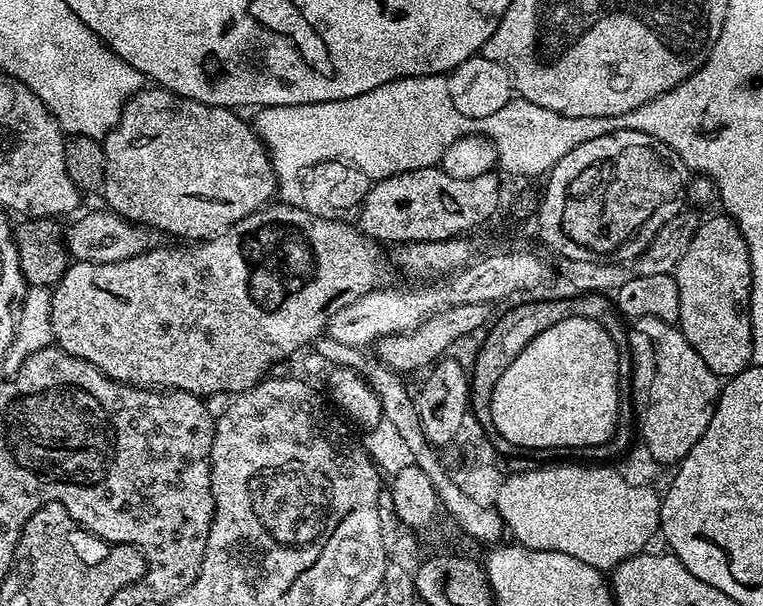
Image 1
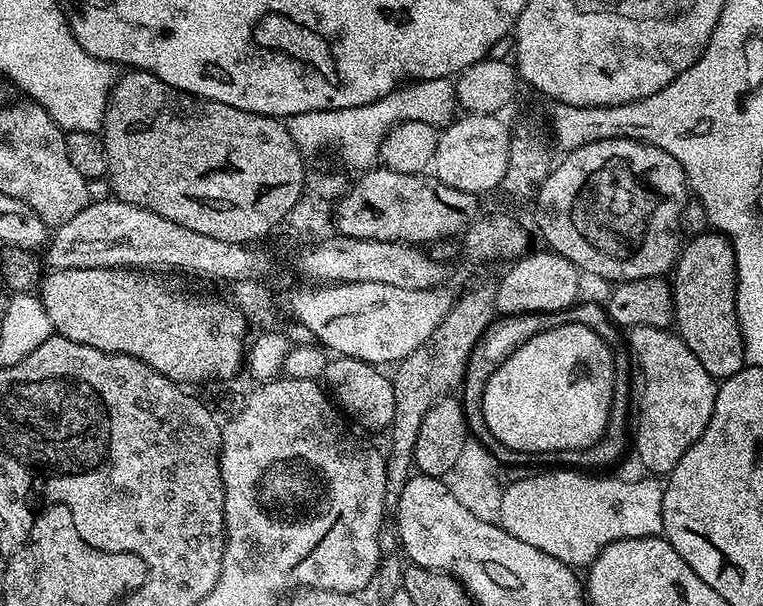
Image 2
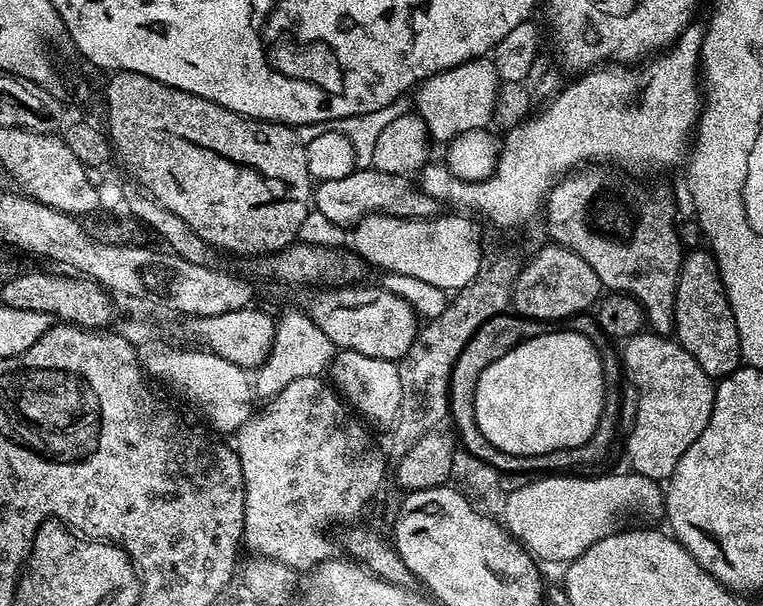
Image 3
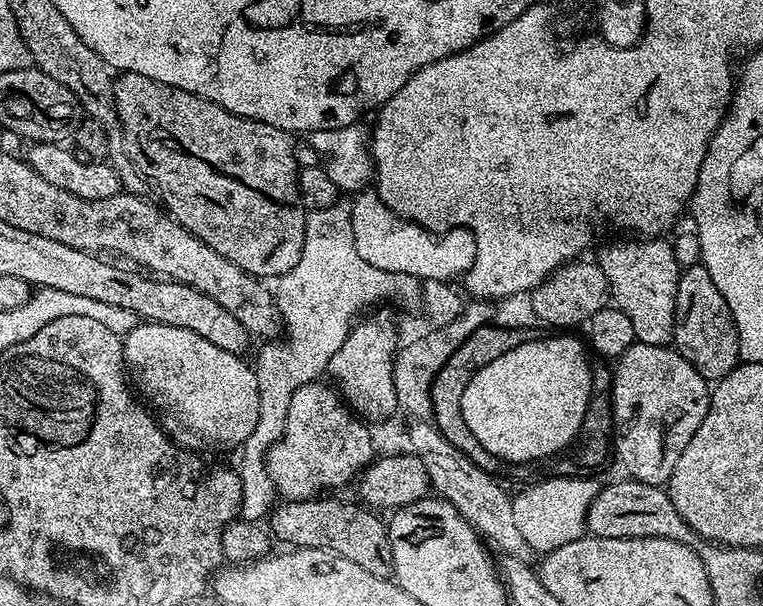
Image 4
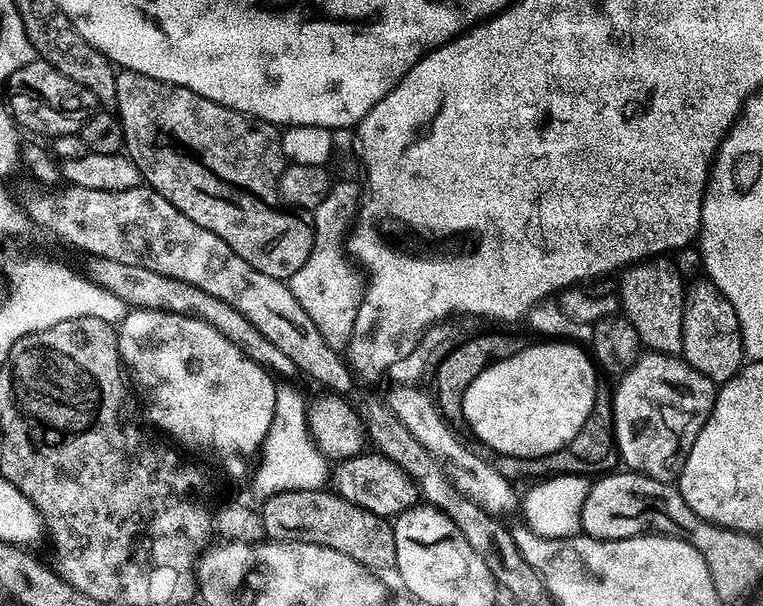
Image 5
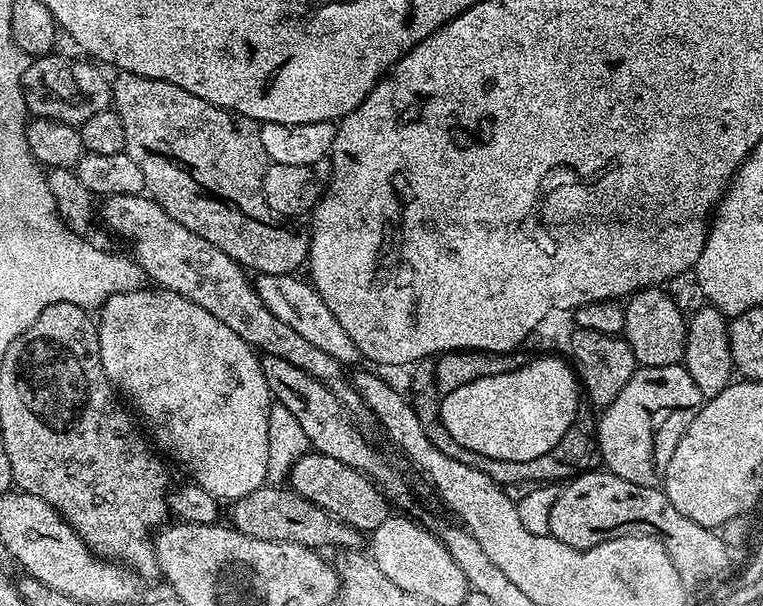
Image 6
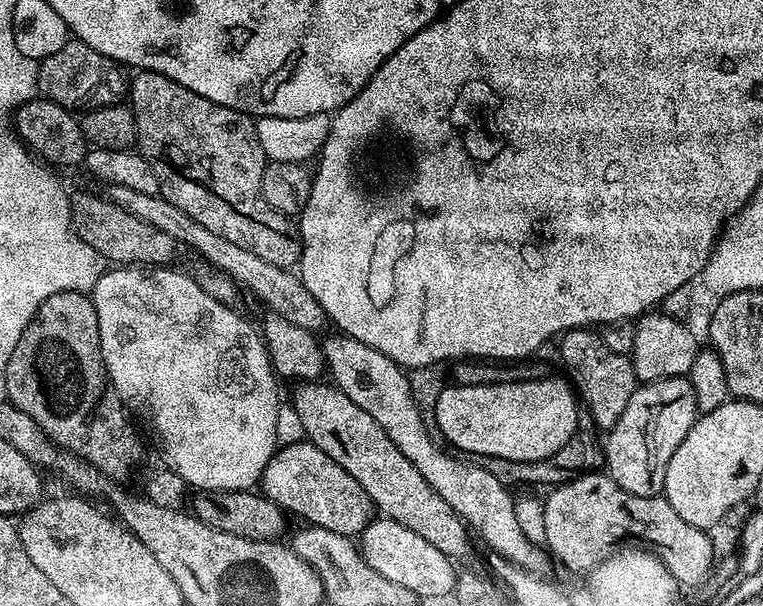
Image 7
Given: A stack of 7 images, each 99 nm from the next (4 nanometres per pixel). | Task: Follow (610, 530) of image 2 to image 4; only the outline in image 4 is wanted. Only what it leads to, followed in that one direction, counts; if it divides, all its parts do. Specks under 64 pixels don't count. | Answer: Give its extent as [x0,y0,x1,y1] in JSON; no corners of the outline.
[511,476,601,554]

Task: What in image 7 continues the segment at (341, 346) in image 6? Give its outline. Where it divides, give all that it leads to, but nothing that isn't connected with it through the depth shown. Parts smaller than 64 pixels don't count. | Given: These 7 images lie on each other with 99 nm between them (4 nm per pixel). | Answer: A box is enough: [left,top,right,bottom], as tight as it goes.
[106,184,327,332]

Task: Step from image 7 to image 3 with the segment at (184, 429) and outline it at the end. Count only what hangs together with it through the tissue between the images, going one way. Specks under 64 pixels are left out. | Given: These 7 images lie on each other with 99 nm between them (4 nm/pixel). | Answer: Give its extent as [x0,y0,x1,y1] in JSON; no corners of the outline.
[146,346,254,434]

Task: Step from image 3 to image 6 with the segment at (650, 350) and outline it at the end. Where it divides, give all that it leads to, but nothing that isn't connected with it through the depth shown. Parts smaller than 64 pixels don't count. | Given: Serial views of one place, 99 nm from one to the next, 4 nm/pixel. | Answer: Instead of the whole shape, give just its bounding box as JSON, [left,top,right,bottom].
[598,363,705,489]

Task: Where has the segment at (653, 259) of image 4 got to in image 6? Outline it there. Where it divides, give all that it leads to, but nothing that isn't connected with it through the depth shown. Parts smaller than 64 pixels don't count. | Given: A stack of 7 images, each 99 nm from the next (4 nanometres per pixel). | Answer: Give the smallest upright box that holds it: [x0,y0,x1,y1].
[622,286,688,368]

